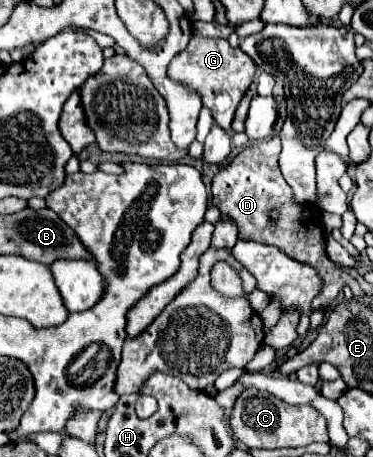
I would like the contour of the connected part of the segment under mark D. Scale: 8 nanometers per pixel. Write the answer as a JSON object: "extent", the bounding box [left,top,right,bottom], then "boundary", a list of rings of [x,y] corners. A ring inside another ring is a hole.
{"extent":[211,135,357,309],"boundary":[[[277,135],[267,141],[259,141],[245,147],[229,165],[221,167],[219,173],[213,177],[211,203],[221,211],[221,217],[229,217],[237,225],[239,239],[275,245],[289,257],[313,265],[323,277],[323,293],[315,297],[313,309],[327,309],[345,285],[357,285],[357,281],[327,259],[321,213],[317,213],[313,205],[299,205],[295,201],[291,187],[281,175],[277,163],[279,153],[281,141]]]}

